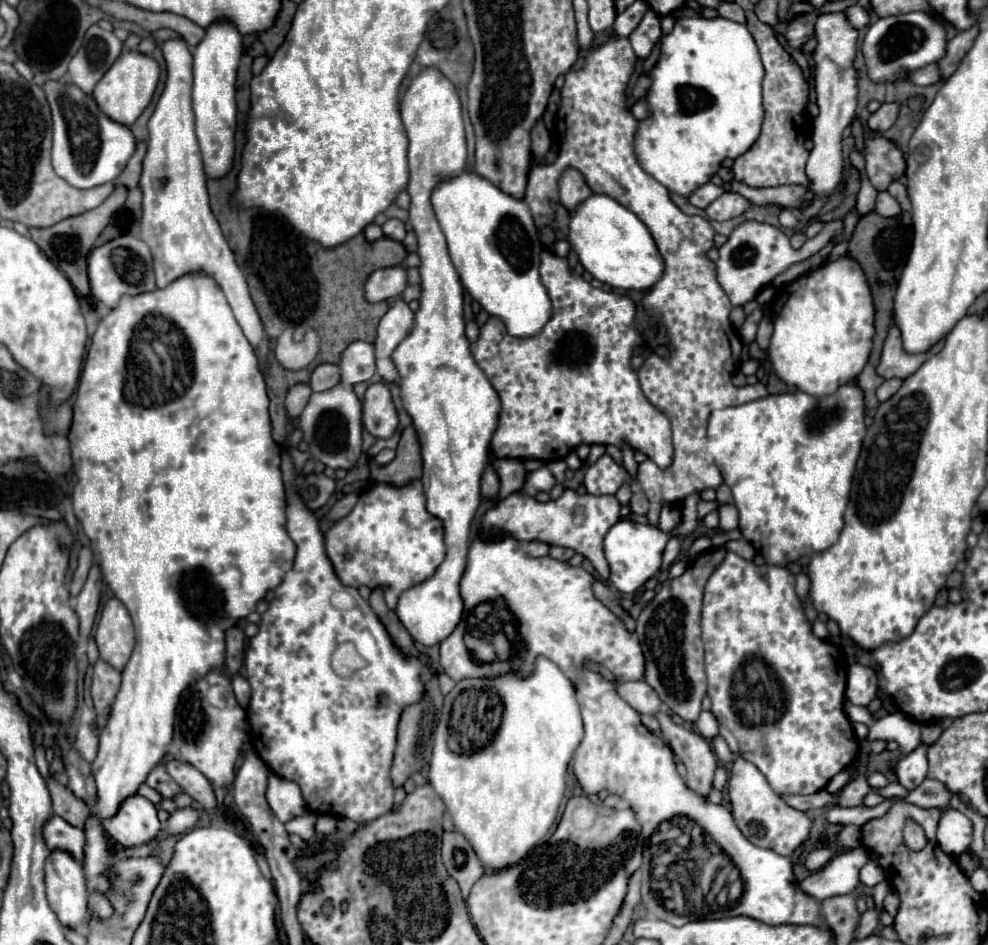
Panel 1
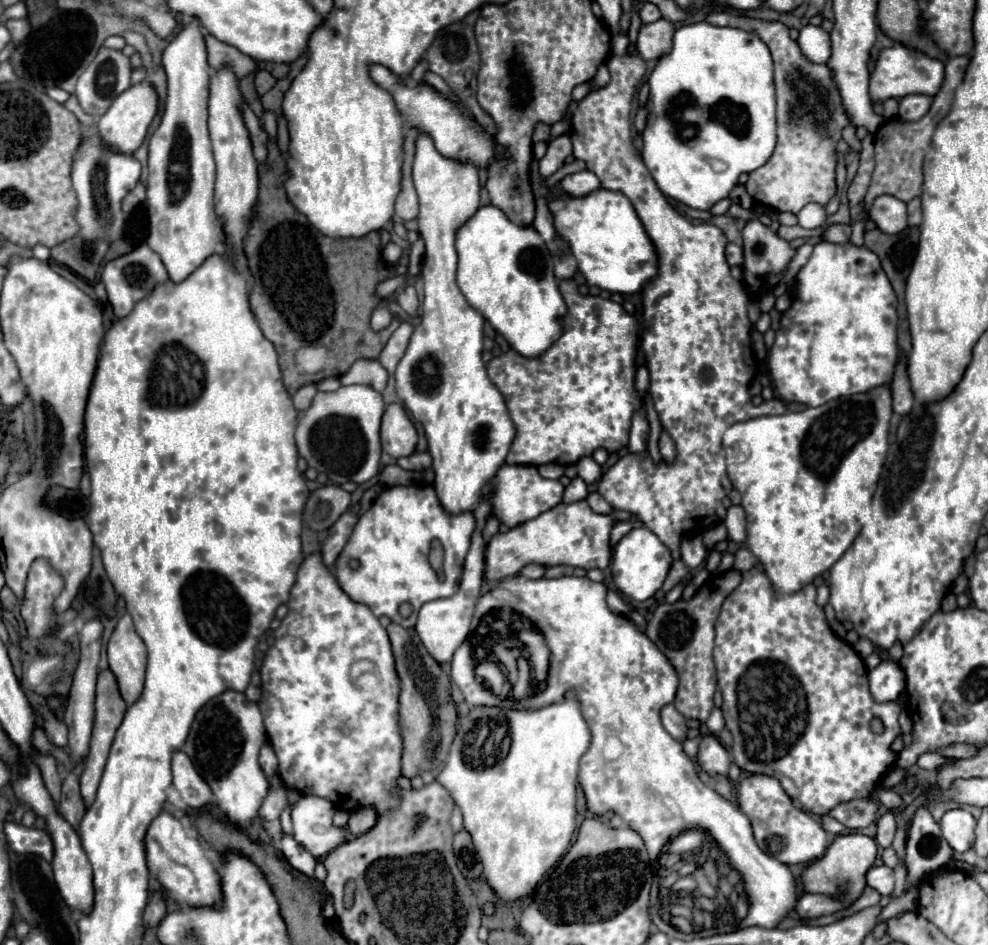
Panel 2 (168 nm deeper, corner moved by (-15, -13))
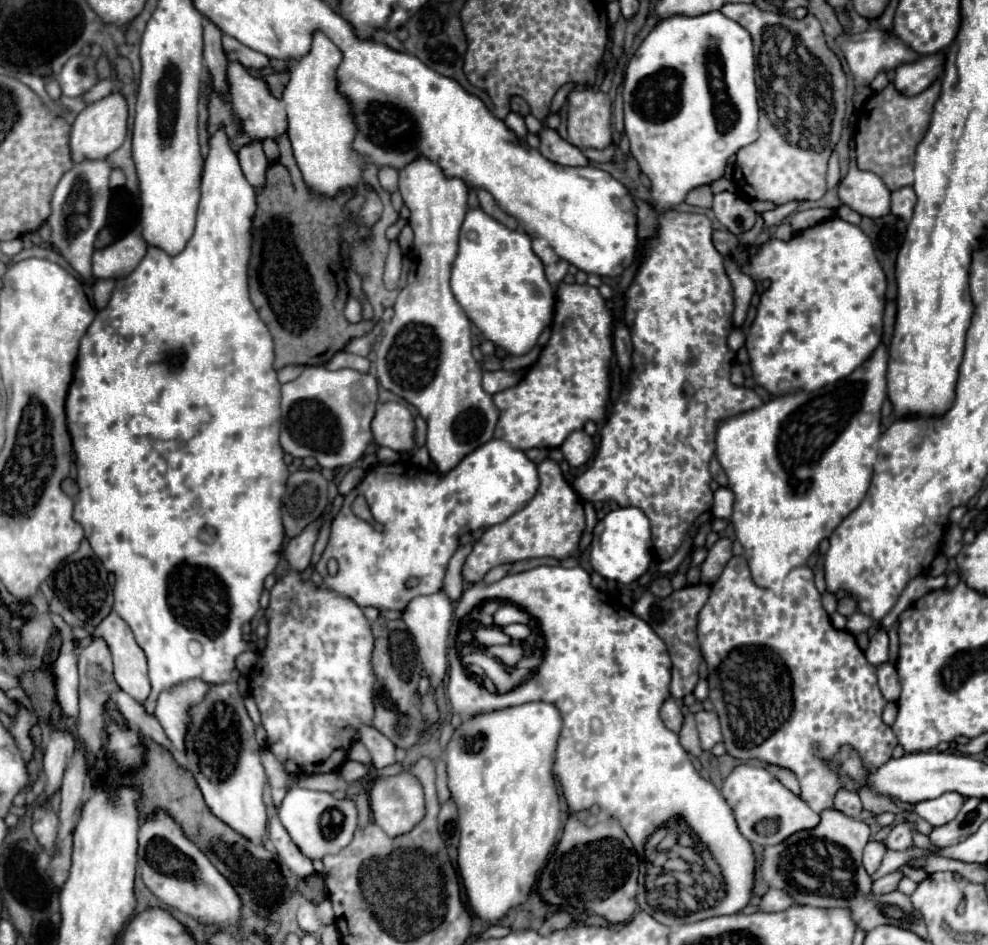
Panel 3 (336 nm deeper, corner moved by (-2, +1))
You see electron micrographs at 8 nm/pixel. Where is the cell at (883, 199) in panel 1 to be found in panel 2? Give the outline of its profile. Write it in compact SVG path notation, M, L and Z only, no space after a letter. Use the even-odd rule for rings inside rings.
M888 194L878 196L870 206L870 220L874 220L876 226L886 234L902 232L908 226L906 218L906 204Z

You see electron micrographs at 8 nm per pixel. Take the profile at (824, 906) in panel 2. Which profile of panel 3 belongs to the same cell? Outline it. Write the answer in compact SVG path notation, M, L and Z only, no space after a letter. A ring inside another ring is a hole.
M769 890L763 898L761 898L761 912L781 912L787 910L789 906L793 906L795 902L791 902L791 896L785 890Z

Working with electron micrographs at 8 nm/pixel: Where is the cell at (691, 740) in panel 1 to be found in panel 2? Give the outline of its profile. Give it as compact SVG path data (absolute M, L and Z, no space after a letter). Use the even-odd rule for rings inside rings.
M704 736L700 742L700 750L698 750L698 764L704 772L708 772L710 776L714 774L728 774L730 768L730 754L728 750L720 744L720 740L716 736Z

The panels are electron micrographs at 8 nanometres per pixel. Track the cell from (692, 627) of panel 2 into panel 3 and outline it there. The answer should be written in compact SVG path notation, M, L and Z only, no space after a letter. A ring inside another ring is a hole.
M709 584L685 586L681 590L675 590L667 598L653 596L647 590L633 606L633 614L643 618L655 630L655 634L659 634L659 638L667 644L667 650L669 650L669 656L673 662L673 670L671 670L671 696L673 698L683 698L683 696L691 694L699 680L697 668L701 664L701 650L699 650L699 642L697 642L697 614L703 608L703 604L707 602L709 594L711 594Z

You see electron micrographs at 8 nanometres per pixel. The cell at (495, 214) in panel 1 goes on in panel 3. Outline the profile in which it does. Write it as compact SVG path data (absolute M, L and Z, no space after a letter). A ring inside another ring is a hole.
M471 208L463 220L459 252L451 266L451 290L483 336L513 356L529 352L553 318L553 290L531 250L531 236L507 230L481 208Z

